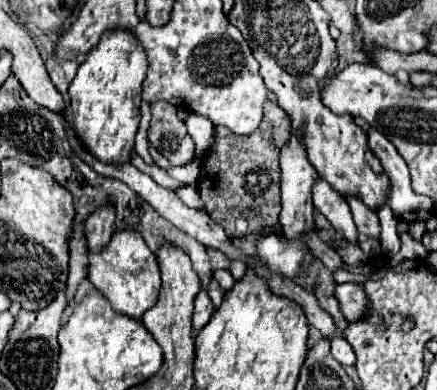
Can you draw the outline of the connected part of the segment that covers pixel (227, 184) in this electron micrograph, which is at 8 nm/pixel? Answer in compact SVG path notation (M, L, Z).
M266 99L260 127L250 135L236 135L222 131L222 125L214 131L214 143L204 153L204 161L198 177L198 193L204 203L204 211L224 227L228 237L258 233L260 229L278 223L280 213L280 147L290 137L290 117L278 103Z

